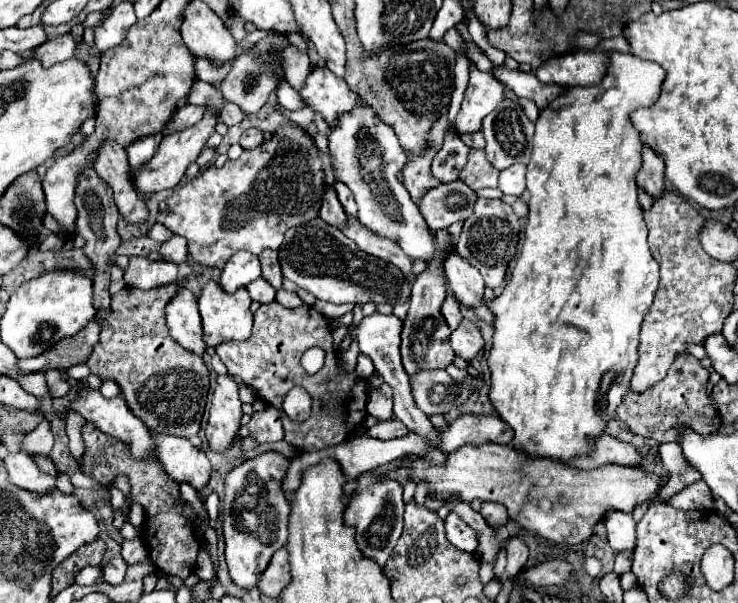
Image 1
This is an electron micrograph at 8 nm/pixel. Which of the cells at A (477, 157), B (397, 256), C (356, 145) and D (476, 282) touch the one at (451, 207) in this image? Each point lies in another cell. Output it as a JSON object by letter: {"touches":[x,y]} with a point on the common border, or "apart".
{"A":{"touches":[467,184]},"B":"apart","C":{"touches":[423,219]},"D":"apart"}

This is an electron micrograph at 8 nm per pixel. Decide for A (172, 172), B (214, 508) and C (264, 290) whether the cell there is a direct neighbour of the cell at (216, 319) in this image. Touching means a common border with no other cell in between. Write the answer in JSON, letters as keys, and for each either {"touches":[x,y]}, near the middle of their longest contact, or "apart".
{"A":"apart","B":"apart","C":{"touches":[248,293]}}

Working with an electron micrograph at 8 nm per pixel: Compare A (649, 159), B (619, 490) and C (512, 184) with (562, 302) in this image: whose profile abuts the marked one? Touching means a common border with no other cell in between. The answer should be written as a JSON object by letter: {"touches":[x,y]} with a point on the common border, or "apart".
{"A":{"touches":[639,166]},"B":{"touches":[542,457]},"C":{"touches":[525,176]}}

